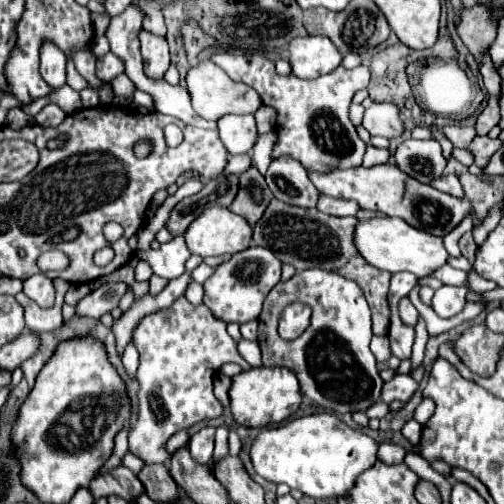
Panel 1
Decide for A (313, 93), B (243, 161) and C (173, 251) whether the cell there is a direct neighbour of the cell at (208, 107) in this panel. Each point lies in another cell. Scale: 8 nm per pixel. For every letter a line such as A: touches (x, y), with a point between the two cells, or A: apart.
A: touches (236, 80)
B: apart
C: apart

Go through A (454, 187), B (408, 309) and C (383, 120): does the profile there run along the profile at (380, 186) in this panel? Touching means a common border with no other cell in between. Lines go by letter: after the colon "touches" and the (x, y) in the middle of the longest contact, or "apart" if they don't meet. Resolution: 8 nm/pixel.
A: touches (446, 192)
B: apart
C: apart

